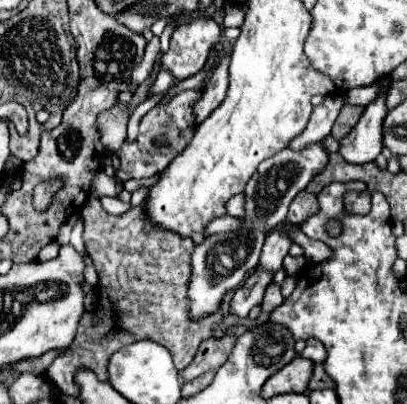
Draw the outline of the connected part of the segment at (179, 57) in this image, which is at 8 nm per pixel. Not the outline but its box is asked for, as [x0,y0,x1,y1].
[162,17,218,79]

